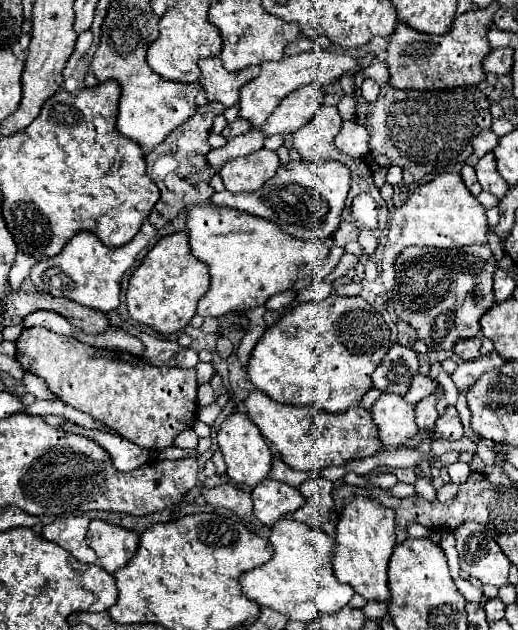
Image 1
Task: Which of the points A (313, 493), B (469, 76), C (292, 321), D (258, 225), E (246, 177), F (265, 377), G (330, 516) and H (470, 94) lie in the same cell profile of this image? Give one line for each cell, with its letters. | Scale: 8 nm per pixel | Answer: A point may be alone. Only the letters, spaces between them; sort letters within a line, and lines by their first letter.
A G
B
C F
D
E
H

